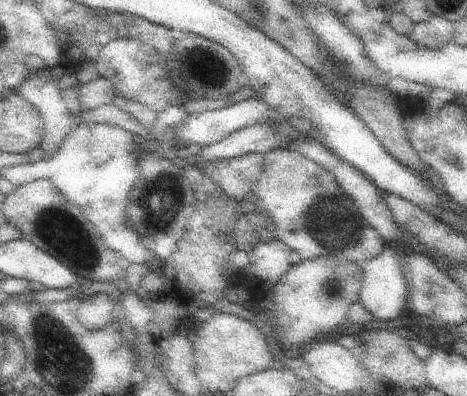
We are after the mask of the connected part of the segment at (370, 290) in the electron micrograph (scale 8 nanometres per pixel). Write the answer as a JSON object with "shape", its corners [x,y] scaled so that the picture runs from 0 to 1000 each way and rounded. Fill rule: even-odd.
{"shape":[[[824,621],[809,646],[786,657],[775,677],[777,715],[767,763],[809,808],[848,808],[876,780],[878,727],[857,682],[857,659],[842,629]]]}

